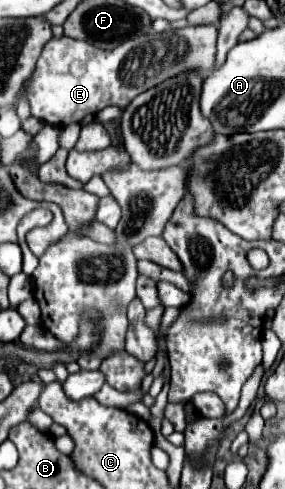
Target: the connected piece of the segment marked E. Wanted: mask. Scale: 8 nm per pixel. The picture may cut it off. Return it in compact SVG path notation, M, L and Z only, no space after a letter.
M188 25L184 29L134 37L112 51L68 37L52 39L46 43L28 87L32 115L44 123L66 127L110 105L124 111L134 97L178 73L188 73L188 69L210 71L214 67L216 37L216 25Z

